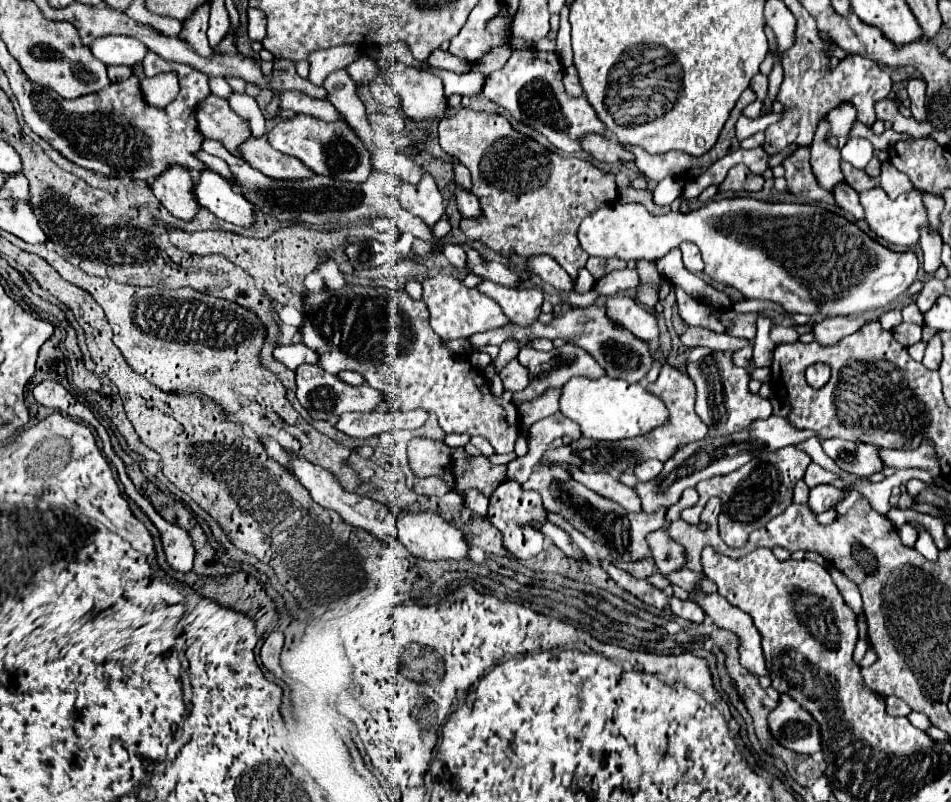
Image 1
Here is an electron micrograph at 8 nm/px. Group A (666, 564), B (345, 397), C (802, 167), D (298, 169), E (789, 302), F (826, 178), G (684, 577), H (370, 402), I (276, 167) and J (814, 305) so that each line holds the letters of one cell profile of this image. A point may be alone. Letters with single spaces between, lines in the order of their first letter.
A
B H
C
D I
E J
F
G

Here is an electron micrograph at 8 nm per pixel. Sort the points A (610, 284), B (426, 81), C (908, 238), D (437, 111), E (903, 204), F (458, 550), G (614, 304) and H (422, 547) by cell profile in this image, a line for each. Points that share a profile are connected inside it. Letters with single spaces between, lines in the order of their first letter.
A
B D
C E
F H
G

